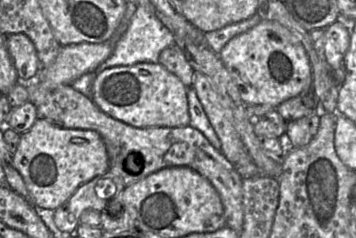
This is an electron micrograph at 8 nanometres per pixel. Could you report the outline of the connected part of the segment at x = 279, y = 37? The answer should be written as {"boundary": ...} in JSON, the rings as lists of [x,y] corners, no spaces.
{"boundary":[[[261,20],[253,28],[233,37],[218,57],[246,105],[277,107],[283,101],[312,89],[311,66],[302,44],[276,21]]]}

